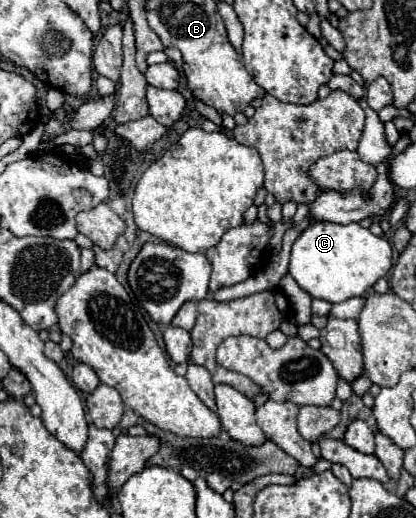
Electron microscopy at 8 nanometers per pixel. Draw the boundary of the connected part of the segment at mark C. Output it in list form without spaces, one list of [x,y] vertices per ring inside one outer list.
[[[327,221],[311,223],[293,243],[289,275],[297,285],[315,299],[341,303],[351,297],[361,297],[371,289],[393,265],[393,249],[383,239],[373,235],[359,223],[339,225]]]

